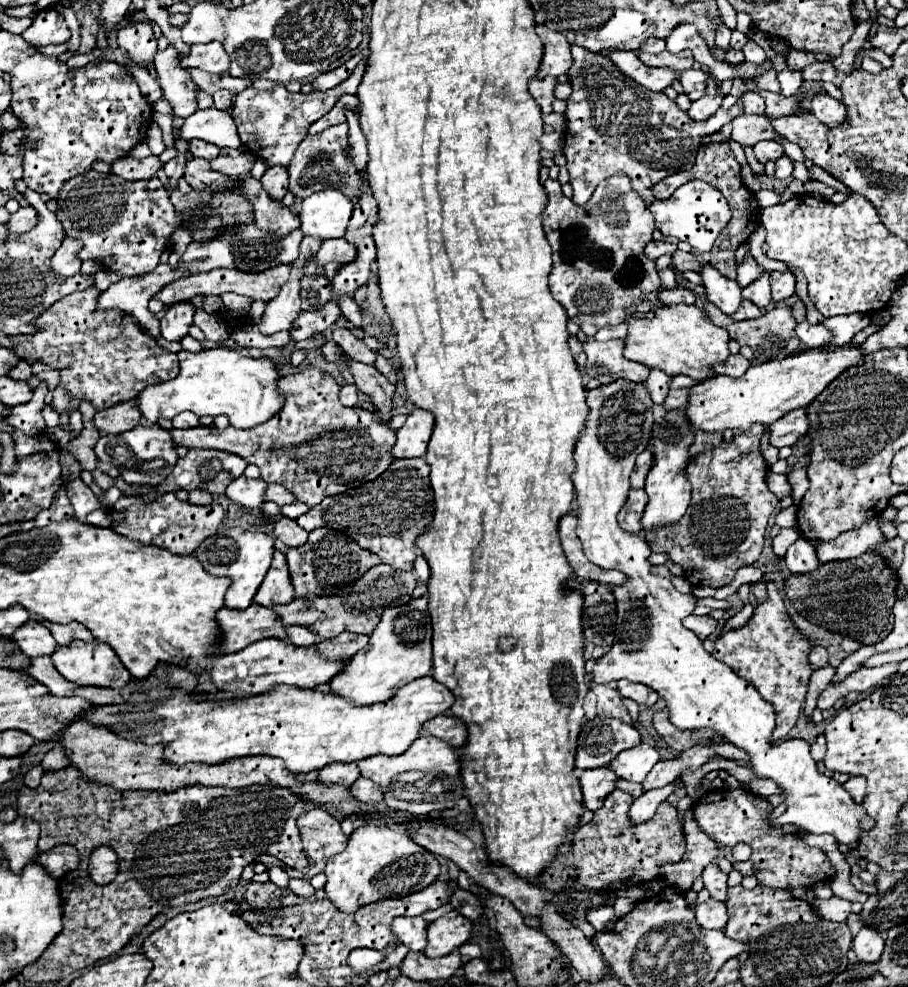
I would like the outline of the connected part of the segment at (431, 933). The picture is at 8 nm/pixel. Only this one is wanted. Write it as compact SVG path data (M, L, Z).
M451 910L449 914L433 920L427 926L427 948L425 954L431 958L445 956L453 952L457 946L465 944L471 936L471 920L461 916L459 912Z

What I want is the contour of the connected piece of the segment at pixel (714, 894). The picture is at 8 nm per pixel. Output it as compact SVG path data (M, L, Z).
M715 862L703 870L703 882L713 900L723 902L727 898L727 874L723 874Z

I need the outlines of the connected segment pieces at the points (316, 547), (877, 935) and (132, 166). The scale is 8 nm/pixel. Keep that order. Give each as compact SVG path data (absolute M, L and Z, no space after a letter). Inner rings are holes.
M317 528L309 532L307 544L299 548L289 548L285 556L287 556L289 574L295 588L295 598L327 596L327 594L341 592L347 584L359 580L359 576L363 576L369 568L381 564L379 556L363 550L353 538L331 528Z
M863 926L853 938L853 950L857 952L857 958L861 962L877 962L883 954L883 946L885 938L881 936L881 932L875 932L875 928Z
M121 156L119 160L111 162L111 172L125 180L143 180L155 176L161 166L163 162L157 156L147 156L147 158Z

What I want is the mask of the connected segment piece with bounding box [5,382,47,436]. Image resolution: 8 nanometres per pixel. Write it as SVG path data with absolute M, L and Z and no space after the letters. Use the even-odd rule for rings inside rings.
M41 382L31 398L29 404L21 404L11 408L11 418L7 418L5 422L11 424L13 428L21 430L27 436L37 436L45 430L45 420L41 416L41 408L43 408L43 398L47 394L47 384Z

